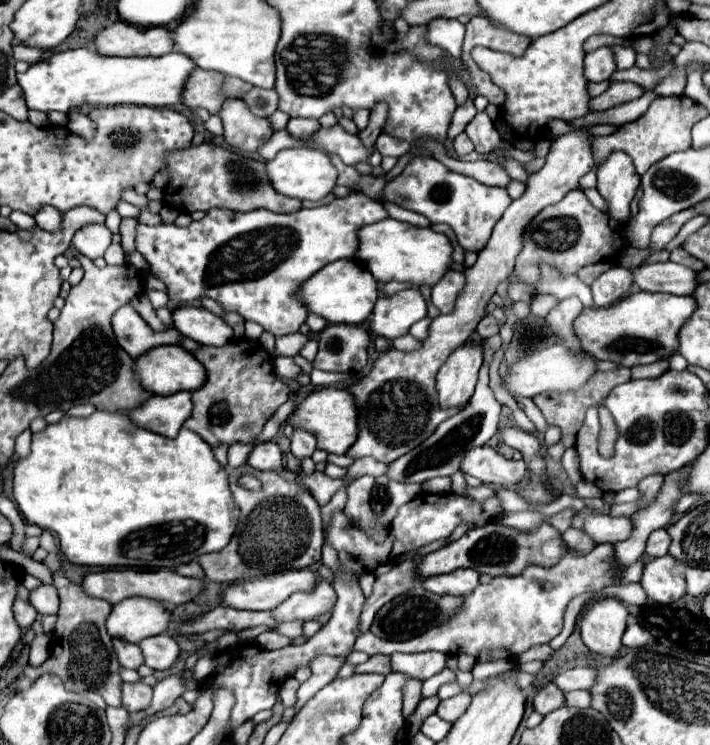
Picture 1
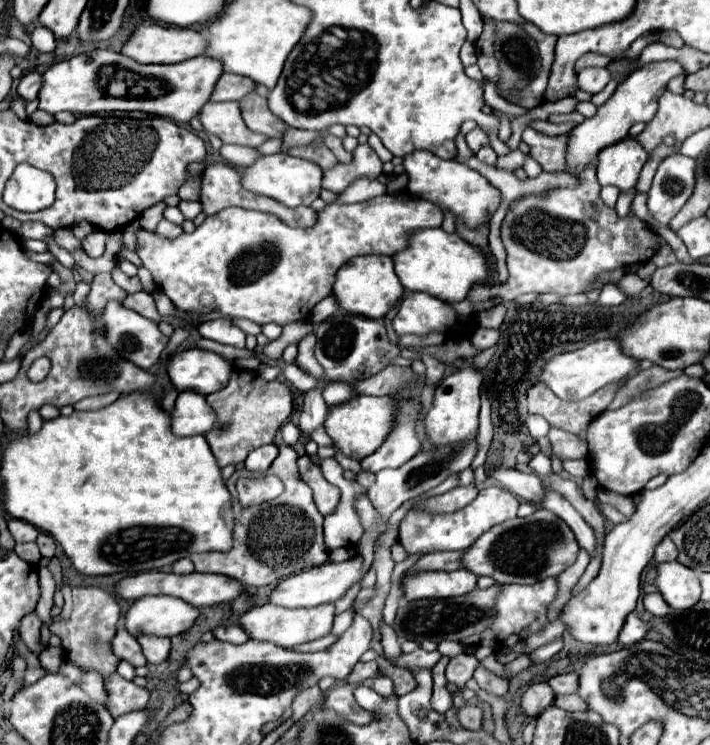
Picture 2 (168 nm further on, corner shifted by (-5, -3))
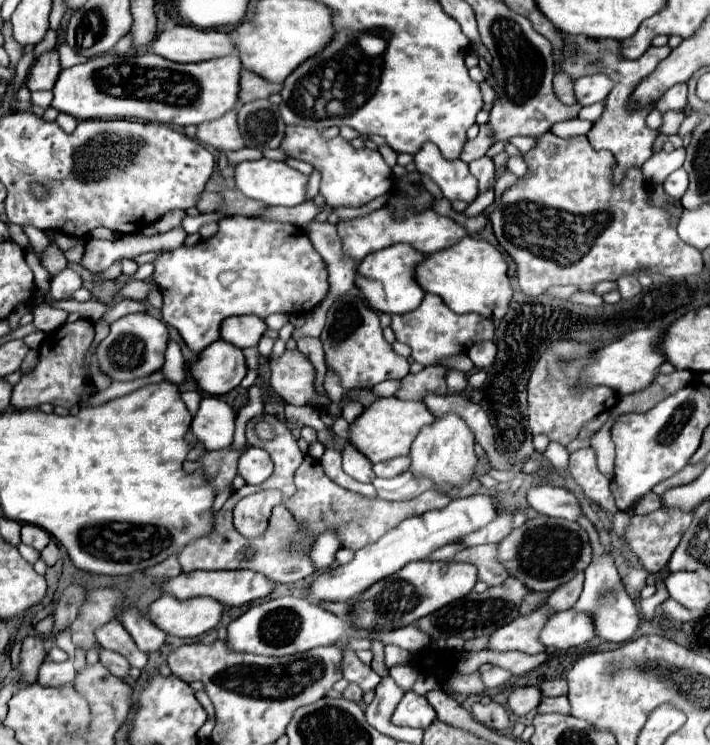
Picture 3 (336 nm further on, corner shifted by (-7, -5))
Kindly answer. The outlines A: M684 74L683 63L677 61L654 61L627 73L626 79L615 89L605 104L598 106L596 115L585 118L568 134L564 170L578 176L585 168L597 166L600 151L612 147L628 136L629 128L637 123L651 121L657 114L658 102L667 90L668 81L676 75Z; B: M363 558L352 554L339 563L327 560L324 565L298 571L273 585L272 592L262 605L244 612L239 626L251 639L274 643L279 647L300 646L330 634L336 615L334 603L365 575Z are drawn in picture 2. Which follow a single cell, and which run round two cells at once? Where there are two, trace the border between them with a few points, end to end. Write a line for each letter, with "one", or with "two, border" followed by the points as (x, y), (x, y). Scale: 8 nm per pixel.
A: one
B: two, border (266, 602), (288, 607), (312, 607), (324, 602), (331, 602), (333, 604)

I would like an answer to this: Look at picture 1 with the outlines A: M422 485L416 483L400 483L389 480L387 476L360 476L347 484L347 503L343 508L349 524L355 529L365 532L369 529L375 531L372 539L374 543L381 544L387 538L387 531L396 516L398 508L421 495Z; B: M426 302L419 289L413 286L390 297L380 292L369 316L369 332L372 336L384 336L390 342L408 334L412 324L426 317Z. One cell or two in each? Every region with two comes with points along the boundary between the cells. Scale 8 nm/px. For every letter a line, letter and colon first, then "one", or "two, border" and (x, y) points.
A: one
B: one

